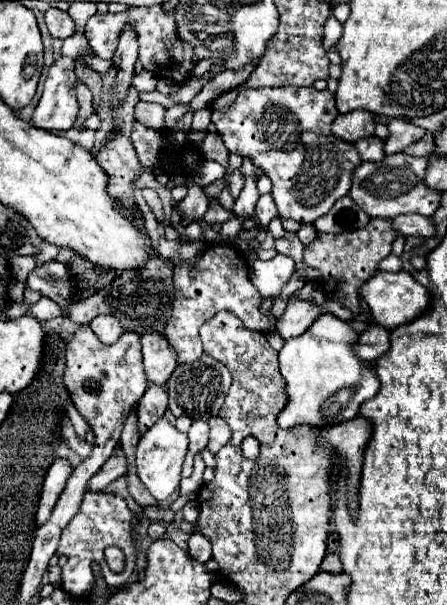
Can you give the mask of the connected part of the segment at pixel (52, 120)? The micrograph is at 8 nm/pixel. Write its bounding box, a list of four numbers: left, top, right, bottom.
[33,57,79,133]

